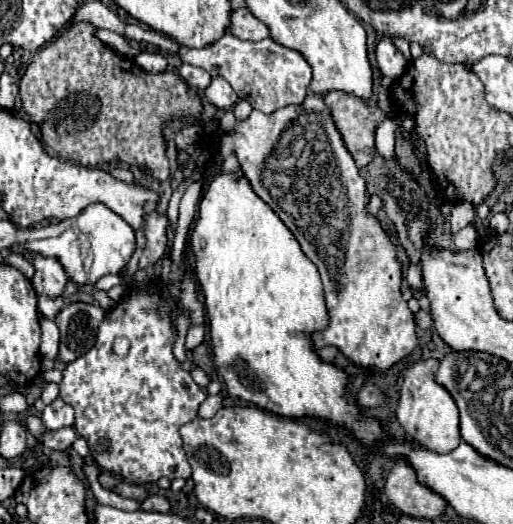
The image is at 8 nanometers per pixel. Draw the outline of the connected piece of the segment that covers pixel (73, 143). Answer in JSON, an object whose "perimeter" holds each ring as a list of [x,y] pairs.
{"perimeter":[[[90,23],[74,25],[64,37],[50,41],[40,49],[34,61],[26,67],[20,81],[22,107],[32,121],[40,123],[42,141],[58,151],[60,157],[78,161],[84,167],[98,167],[102,163],[126,163],[136,167],[146,167],[156,181],[168,181],[168,159],[164,155],[166,145],[160,127],[166,119],[190,113],[198,117],[202,113],[202,103],[192,105],[194,97],[182,79],[174,73],[146,73],[130,59],[116,55],[110,47],[102,45],[94,37],[94,27]]]}

